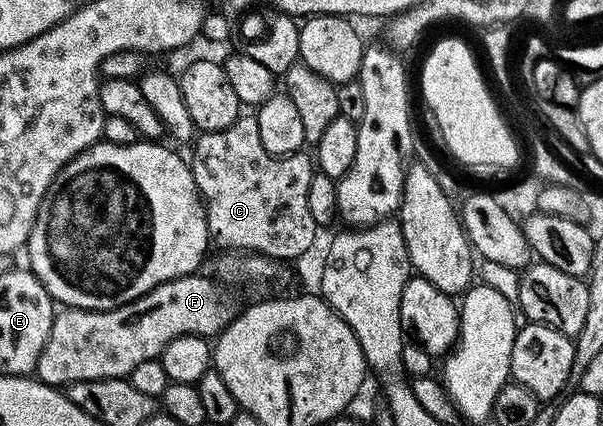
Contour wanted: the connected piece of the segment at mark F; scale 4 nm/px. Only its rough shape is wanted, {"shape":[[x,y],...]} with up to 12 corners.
{"shape":[[209,274],[59,310],[38,382],[124,379],[236,307]]}

